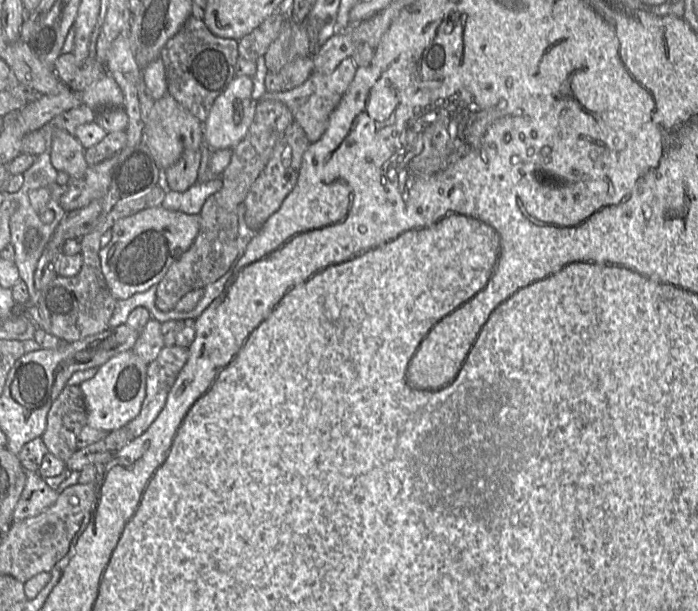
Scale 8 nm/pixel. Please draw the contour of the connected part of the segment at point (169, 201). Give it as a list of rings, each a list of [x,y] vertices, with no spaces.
[[[218,177],[204,183],[196,182],[184,192],[166,192],[161,206],[190,215],[199,214],[207,198],[221,188],[222,180]]]

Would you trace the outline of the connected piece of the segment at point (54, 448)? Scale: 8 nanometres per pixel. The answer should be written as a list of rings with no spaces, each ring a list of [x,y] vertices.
[[[66,385],[47,414],[47,425],[41,438],[48,452],[66,463],[78,450],[77,440],[85,426],[87,426],[87,409],[83,392],[78,385]]]

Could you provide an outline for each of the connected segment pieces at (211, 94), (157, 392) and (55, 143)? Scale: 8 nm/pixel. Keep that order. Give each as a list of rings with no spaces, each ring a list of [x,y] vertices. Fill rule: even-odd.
[[[190,15],[160,52],[159,58],[165,66],[167,93],[204,124],[215,99],[235,77],[238,47],[238,40],[214,35],[203,19]]]
[[[164,347],[158,357],[148,364],[146,396],[139,415],[122,428],[127,428],[131,439],[141,436],[158,417],[179,373],[187,363],[189,348]]]
[[[52,128],[50,159],[58,172],[66,172],[71,180],[83,177],[88,168],[84,154],[85,149],[74,135],[64,129]]]

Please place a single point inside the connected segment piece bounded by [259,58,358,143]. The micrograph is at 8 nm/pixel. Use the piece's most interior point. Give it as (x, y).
(312, 103)

